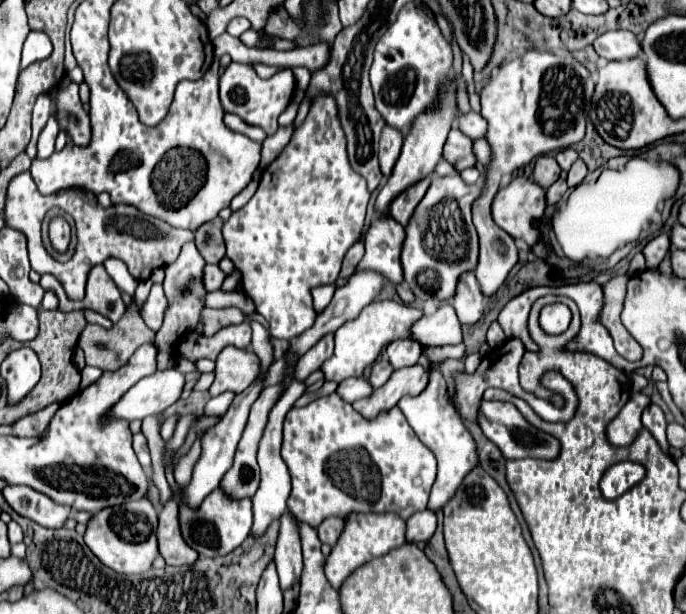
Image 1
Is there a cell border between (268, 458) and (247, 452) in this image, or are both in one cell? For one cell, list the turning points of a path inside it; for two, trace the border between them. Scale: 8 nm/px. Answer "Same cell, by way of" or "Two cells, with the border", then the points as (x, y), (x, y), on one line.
Two cells, with the border (251, 499), (257, 493), (260, 486), (260, 466), (257, 462), (259, 442), (263, 437), (269, 414), (276, 404)

